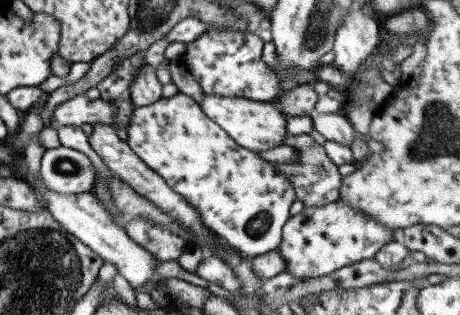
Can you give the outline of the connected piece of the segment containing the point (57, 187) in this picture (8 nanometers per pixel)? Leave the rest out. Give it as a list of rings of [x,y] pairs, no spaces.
[[[62,146],[44,151],[40,176],[45,187],[59,195],[89,192],[97,182],[87,155]]]

